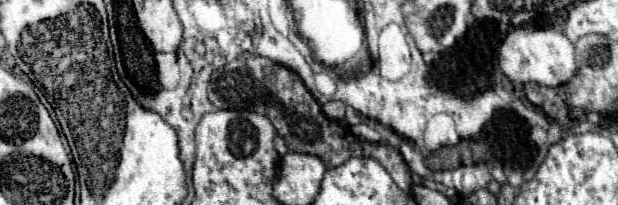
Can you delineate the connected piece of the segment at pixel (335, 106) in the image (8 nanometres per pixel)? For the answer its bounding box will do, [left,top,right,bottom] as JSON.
[322,101,344,121]

